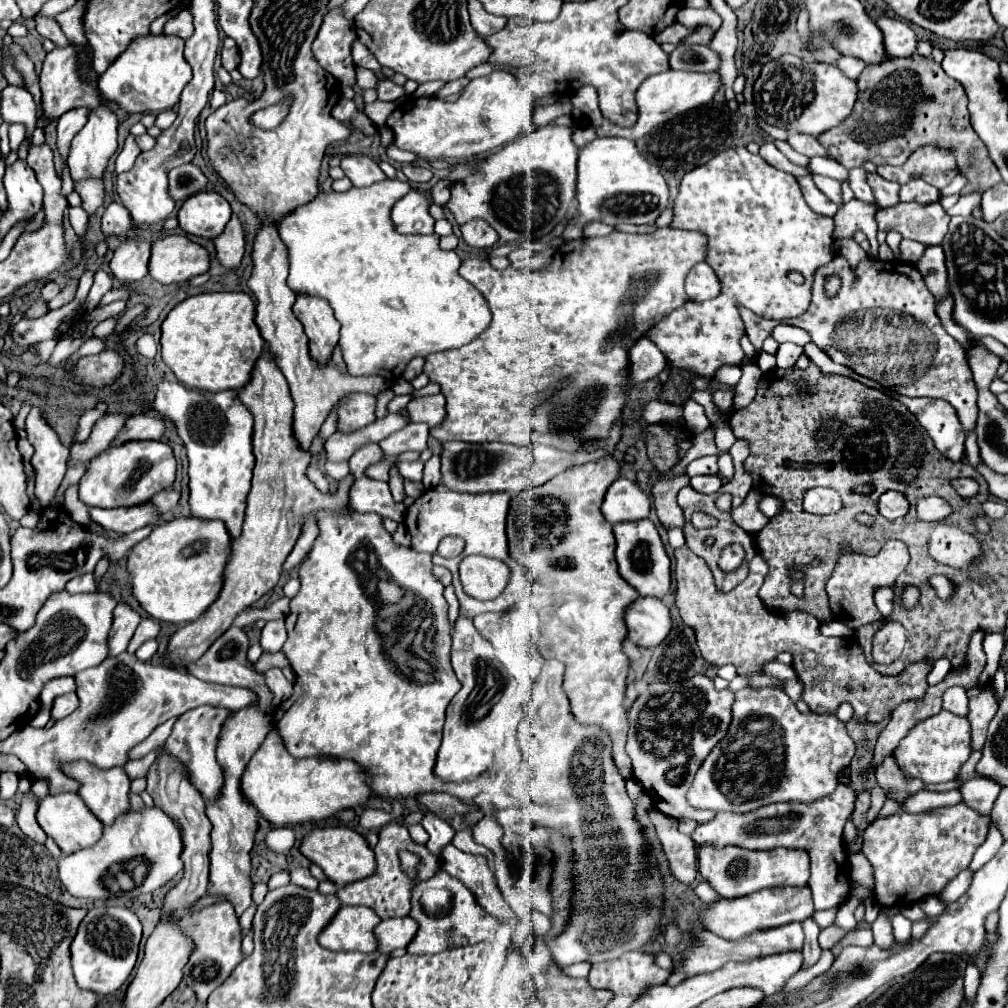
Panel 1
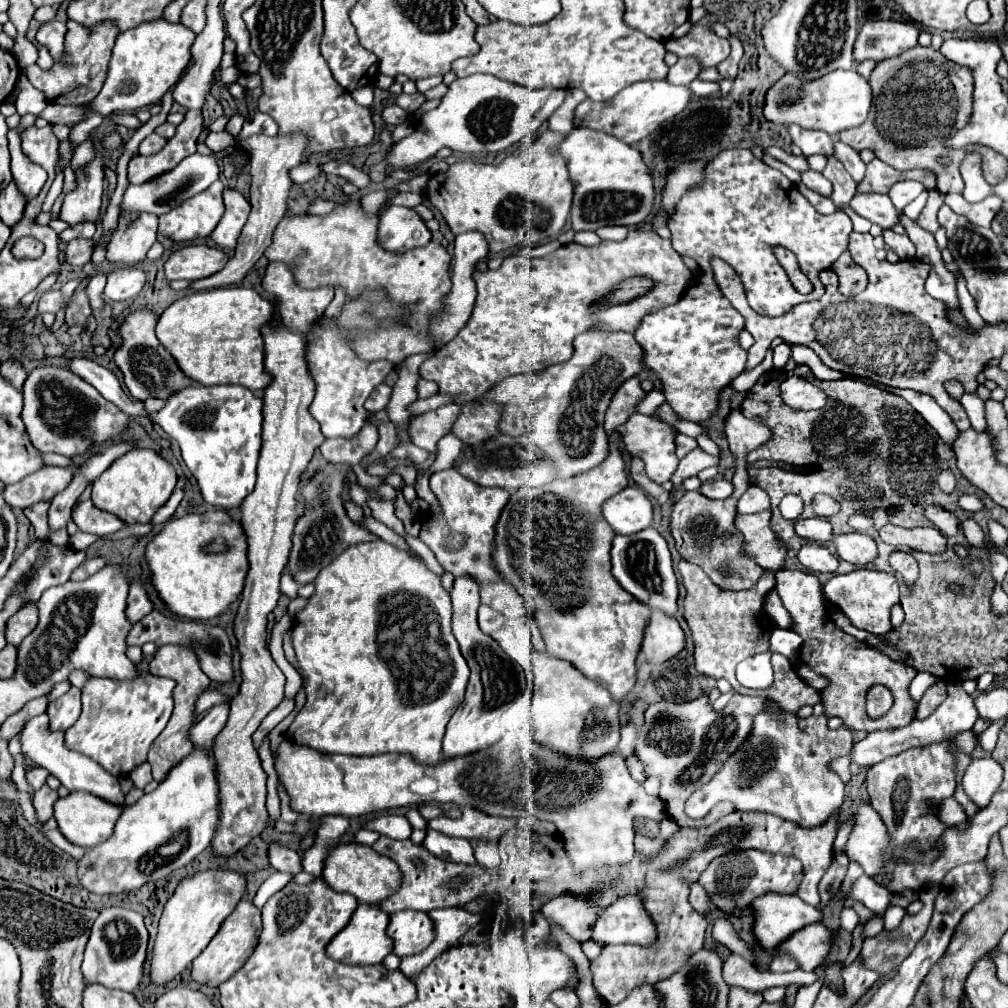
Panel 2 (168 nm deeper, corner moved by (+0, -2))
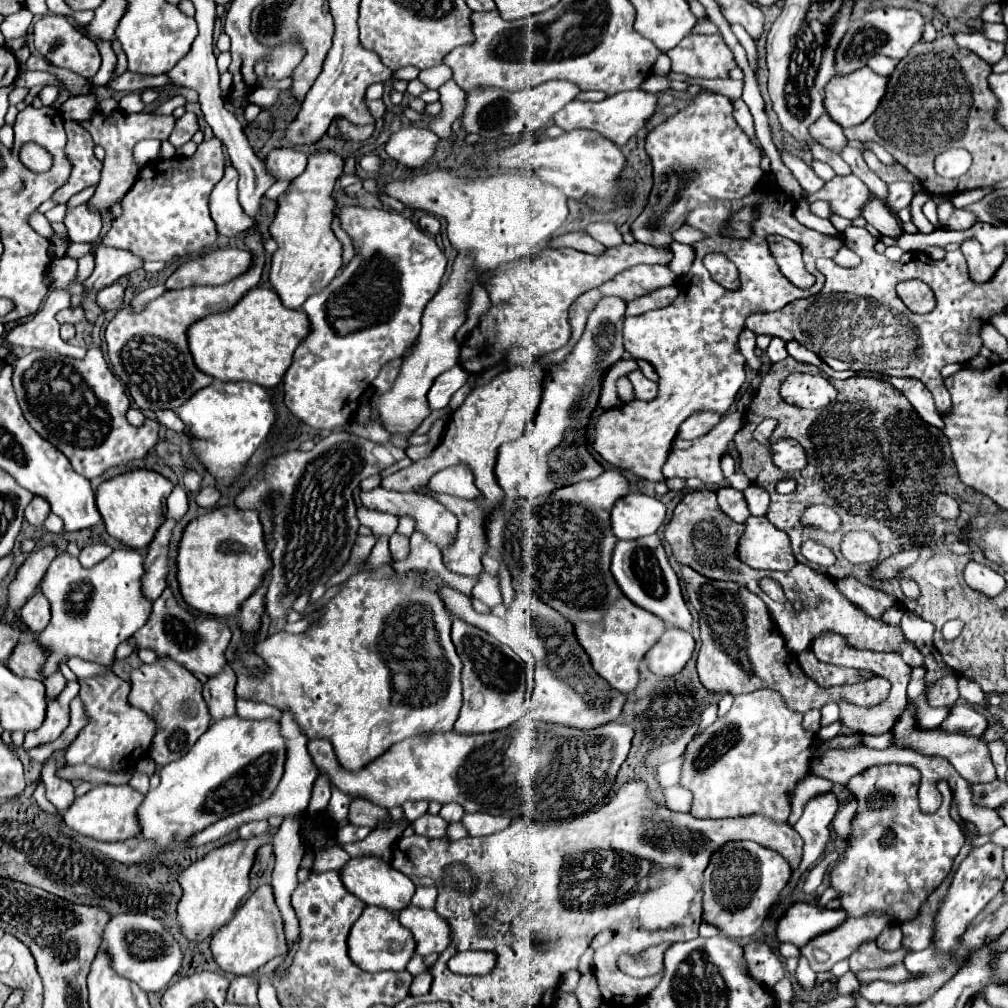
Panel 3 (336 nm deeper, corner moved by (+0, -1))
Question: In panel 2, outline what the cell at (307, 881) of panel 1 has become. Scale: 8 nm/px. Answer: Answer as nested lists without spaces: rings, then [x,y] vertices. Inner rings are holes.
[[[278,840],[268,842],[268,860],[270,860],[270,866],[274,866],[276,870],[286,870],[292,876],[302,872],[302,862],[300,862],[298,852],[280,844]]]

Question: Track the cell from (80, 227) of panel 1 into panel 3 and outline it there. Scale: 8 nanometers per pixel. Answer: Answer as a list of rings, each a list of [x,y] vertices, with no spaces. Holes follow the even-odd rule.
[[[60,257],[58,261],[54,259],[52,261],[52,283],[50,287],[52,289],[58,289],[58,287],[70,287],[72,295],[80,295],[84,287],[80,283],[72,282],[74,275],[76,275],[76,267],[78,267],[78,261],[74,257]]]

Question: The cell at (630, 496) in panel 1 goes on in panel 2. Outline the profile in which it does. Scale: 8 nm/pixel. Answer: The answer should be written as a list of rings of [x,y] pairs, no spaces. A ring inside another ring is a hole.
[[[628,486],[616,496],[612,496],[604,508],[606,522],[614,528],[616,534],[636,534],[648,526],[652,526],[654,520],[654,508],[646,492],[638,486]]]

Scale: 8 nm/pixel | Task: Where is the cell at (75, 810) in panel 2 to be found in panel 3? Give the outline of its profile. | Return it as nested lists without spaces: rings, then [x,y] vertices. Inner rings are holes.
[[[94,785],[86,795],[76,797],[72,807],[68,807],[68,811],[62,817],[68,827],[86,837],[92,837],[96,841],[122,841],[138,835],[136,809],[142,803],[142,799],[144,795],[128,785]]]

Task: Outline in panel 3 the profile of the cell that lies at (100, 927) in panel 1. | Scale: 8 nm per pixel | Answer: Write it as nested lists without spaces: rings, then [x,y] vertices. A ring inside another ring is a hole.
[[[120,913],[110,917],[102,933],[100,949],[108,951],[112,969],[120,977],[134,981],[146,993],[166,987],[182,961],[178,941],[154,917],[146,913]]]

